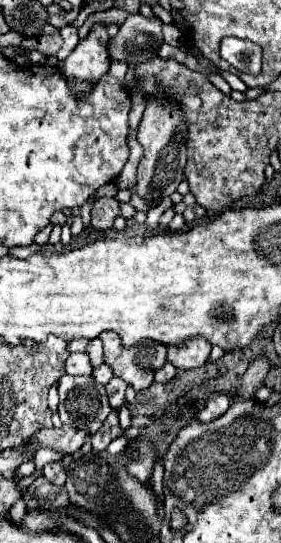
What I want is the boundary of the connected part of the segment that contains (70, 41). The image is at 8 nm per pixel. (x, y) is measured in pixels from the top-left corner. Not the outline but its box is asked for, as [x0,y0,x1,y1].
[56,27,78,65]

